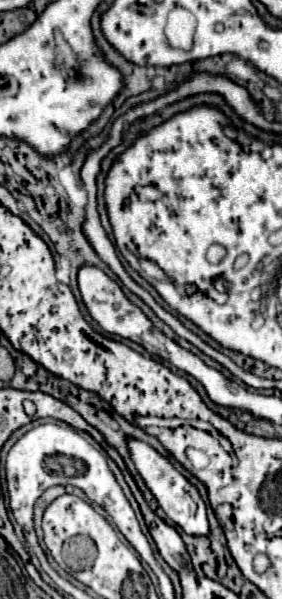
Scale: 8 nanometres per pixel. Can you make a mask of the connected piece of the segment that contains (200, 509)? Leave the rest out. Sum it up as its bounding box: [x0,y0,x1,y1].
[128,440,208,536]

